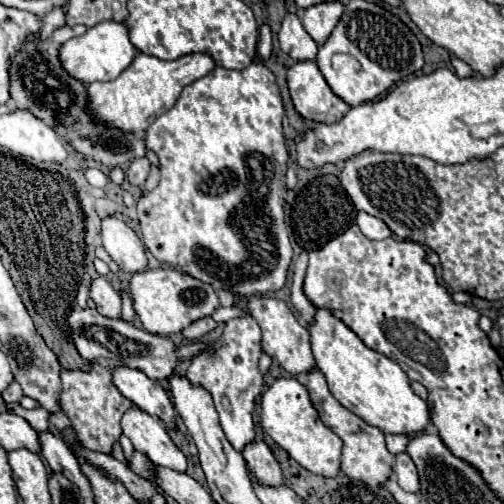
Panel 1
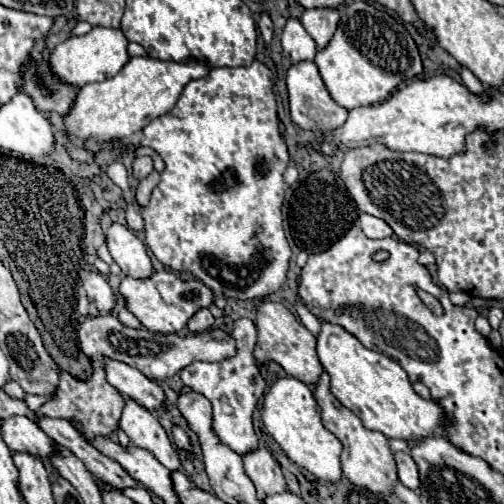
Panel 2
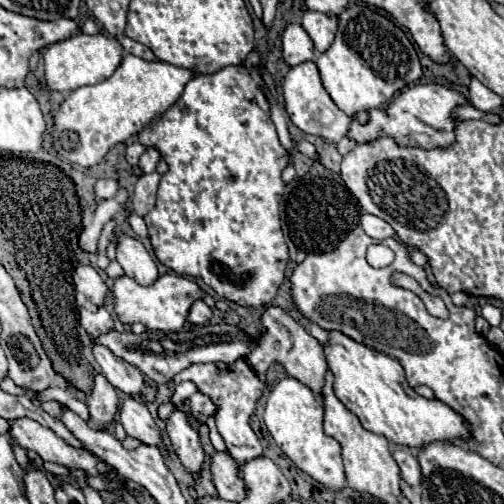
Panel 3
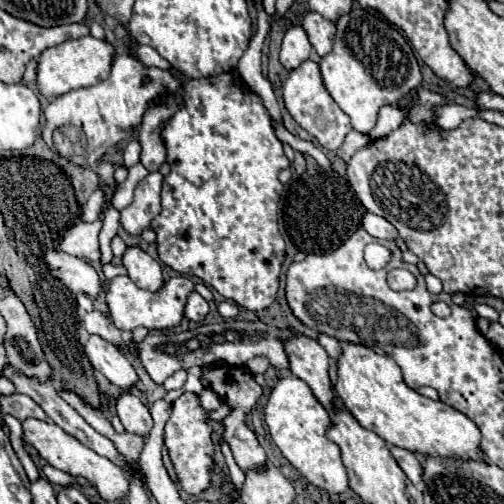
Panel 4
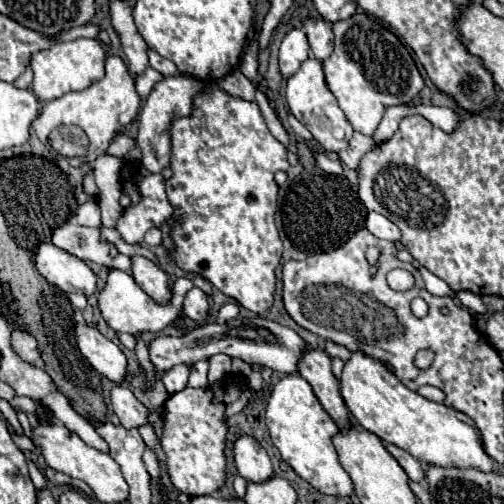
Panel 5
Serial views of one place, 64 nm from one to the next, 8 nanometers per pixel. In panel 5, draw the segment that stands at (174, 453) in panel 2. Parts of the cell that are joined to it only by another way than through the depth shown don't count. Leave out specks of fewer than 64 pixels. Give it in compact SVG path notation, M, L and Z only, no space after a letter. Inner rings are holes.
M126 386L112 388L112 410L128 430L148 424L148 408Z

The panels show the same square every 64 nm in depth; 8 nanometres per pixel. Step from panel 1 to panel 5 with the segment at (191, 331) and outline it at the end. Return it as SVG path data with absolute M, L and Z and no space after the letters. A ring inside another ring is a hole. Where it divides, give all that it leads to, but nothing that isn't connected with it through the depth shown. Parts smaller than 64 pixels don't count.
M192 288L188 294L186 294L186 298L184 298L184 314L188 316L188 318L192 318L194 322L204 322L206 320L206 316L208 316L208 298L206 298L206 294L202 292L202 290L198 290L198 288Z

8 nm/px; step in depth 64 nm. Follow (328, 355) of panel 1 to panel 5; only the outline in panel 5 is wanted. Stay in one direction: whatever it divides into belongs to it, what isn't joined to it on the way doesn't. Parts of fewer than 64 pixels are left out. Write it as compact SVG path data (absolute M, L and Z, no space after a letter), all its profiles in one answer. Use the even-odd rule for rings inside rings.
M362 350L352 352L350 360L344 364L340 376L340 394L352 418L356 418L362 428L374 432L380 440L410 452L414 458L422 458L436 466L480 468L484 472L498 470L498 466L482 448L480 430L466 414L426 400L418 392L406 388L386 362L374 360Z

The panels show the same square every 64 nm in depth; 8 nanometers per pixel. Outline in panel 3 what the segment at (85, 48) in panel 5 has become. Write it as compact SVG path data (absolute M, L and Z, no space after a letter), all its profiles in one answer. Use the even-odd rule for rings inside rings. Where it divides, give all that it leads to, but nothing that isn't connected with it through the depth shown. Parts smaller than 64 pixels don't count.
M108 32L98 34L76 34L72 38L66 38L62 42L52 44L44 54L46 64L46 86L52 92L72 92L80 86L98 84L112 76L116 68L122 62L122 44L116 36L110 36Z

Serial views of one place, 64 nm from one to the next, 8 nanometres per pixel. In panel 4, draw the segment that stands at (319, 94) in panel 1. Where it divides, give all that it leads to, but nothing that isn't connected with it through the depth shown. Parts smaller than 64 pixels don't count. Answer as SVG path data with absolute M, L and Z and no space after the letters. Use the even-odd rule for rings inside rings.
M306 60L298 68L290 70L290 74L284 82L284 104L286 104L286 110L290 112L290 116L330 152L334 152L342 144L344 136L352 130L348 116L340 110L340 106L332 100L332 96L324 88L320 68L312 60Z

